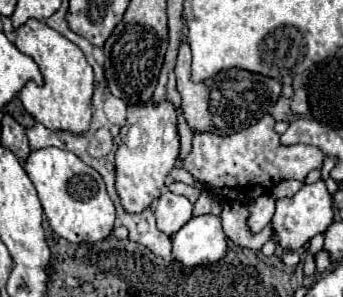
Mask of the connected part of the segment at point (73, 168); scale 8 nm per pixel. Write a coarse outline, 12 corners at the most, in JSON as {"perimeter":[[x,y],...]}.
{"perimeter":[[57,147],[23,169],[55,235],[97,243],[115,207],[101,175]]}

